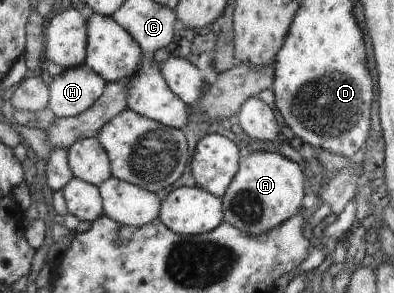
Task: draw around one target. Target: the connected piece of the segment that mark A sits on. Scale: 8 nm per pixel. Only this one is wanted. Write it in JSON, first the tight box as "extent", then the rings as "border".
{"extent":[221,151,306,237],"border":[[[270,151],[251,152],[239,160],[239,169],[221,198],[224,221],[249,237],[262,237],[302,208],[306,177],[292,159]]]}

